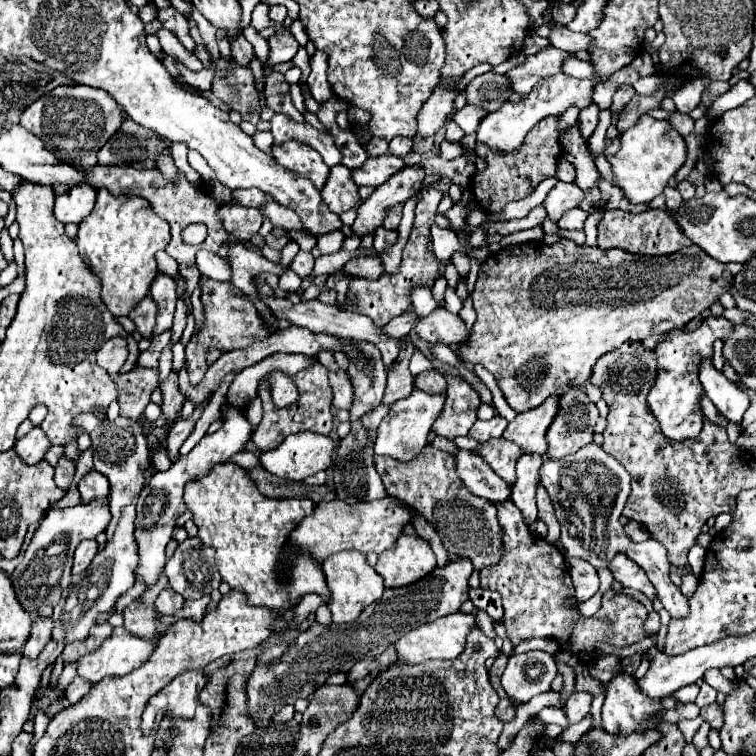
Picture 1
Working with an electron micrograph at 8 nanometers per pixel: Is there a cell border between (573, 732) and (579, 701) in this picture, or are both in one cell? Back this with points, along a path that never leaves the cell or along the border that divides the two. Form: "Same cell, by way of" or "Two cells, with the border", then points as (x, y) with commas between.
Two cells, with the border (571, 724), (573, 725), (581, 722), (586, 718), (589, 712)

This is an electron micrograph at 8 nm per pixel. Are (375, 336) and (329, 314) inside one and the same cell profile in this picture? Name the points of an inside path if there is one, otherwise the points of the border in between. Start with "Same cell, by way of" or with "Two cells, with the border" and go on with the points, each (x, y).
Same cell, by way of (350, 325)

